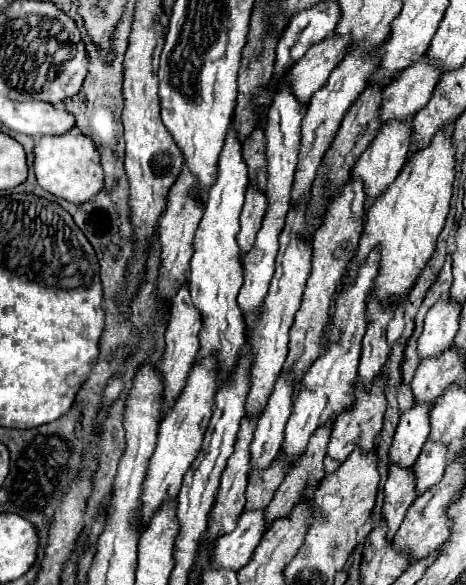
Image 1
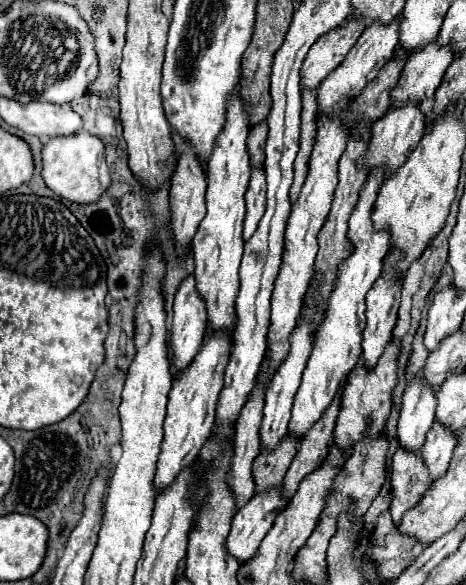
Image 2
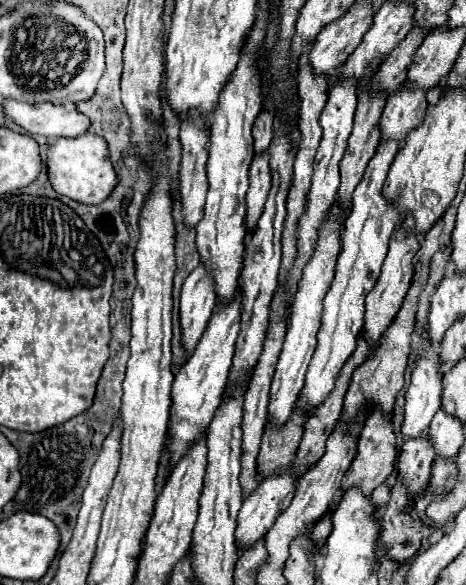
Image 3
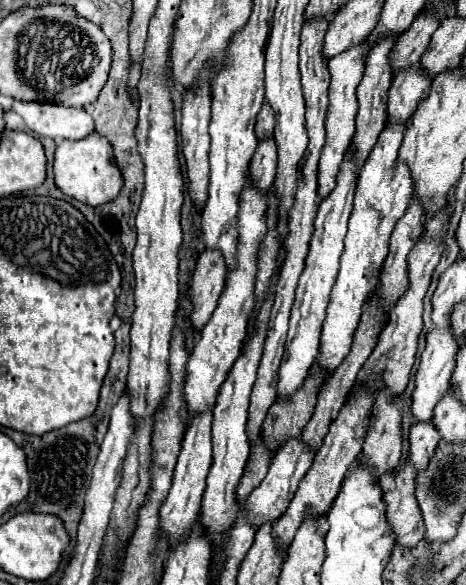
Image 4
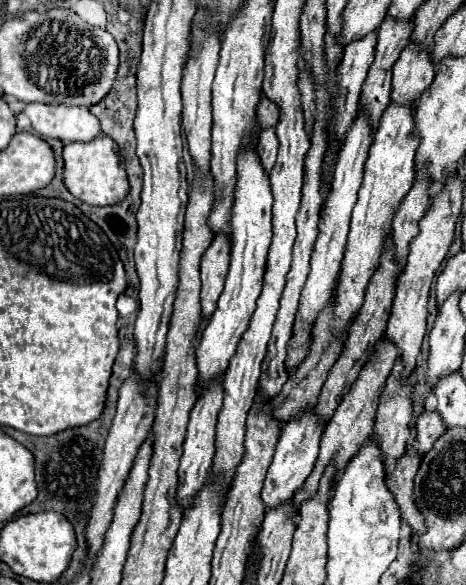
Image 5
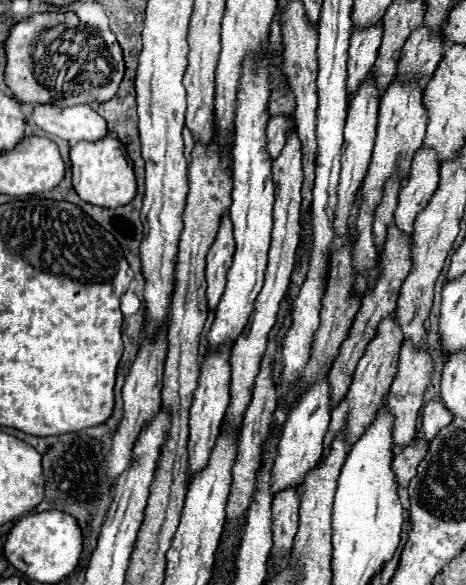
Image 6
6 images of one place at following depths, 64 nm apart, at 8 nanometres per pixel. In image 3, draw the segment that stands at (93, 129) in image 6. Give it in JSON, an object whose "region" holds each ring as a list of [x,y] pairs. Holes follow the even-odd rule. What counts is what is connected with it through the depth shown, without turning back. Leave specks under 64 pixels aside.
{"region":[[[6,100],[4,110],[26,132],[46,138],[78,138],[90,128],[90,118],[76,108],[68,110],[58,104],[26,104],[18,100]]]}

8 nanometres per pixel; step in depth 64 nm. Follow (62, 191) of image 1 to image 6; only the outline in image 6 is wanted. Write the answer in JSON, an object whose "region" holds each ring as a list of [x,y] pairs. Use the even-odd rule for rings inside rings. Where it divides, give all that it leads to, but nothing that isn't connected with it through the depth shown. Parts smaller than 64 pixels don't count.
{"region":[[[108,134],[104,140],[98,142],[78,142],[70,148],[70,160],[72,160],[72,184],[74,190],[82,200],[94,206],[104,208],[120,208],[138,192],[136,186],[136,174],[134,164],[128,158],[126,146],[112,134]]]}

